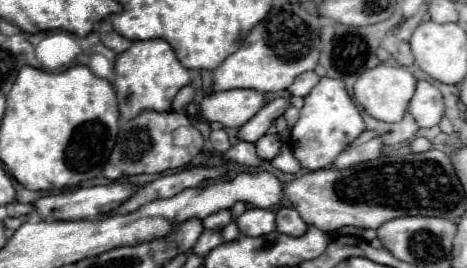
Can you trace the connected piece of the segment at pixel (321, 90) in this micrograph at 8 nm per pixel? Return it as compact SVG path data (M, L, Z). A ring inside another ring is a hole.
M322 78L312 92L304 98L304 108L300 110L300 118L290 134L290 146L294 150L294 156L300 160L302 168L306 170L322 170L330 168L336 156L352 144L362 132L366 130L366 124L354 106L352 98L348 96L344 82L334 78Z

